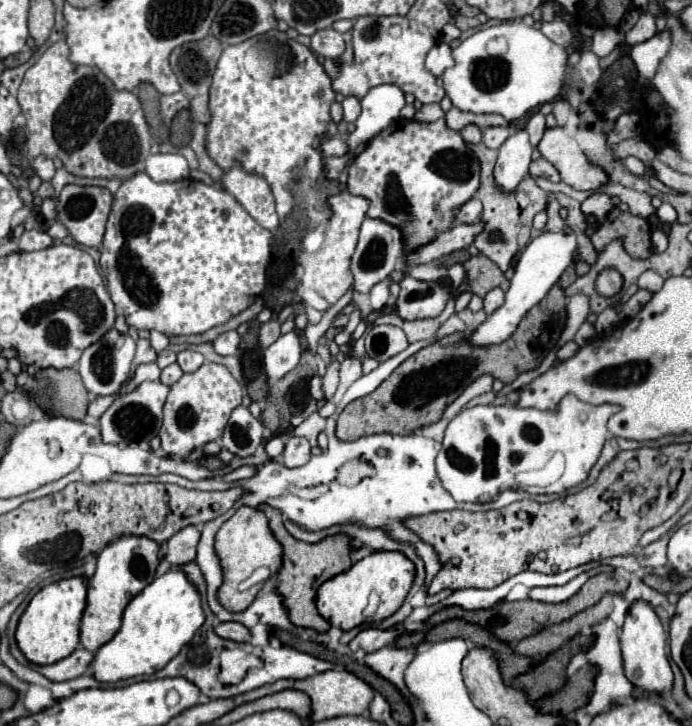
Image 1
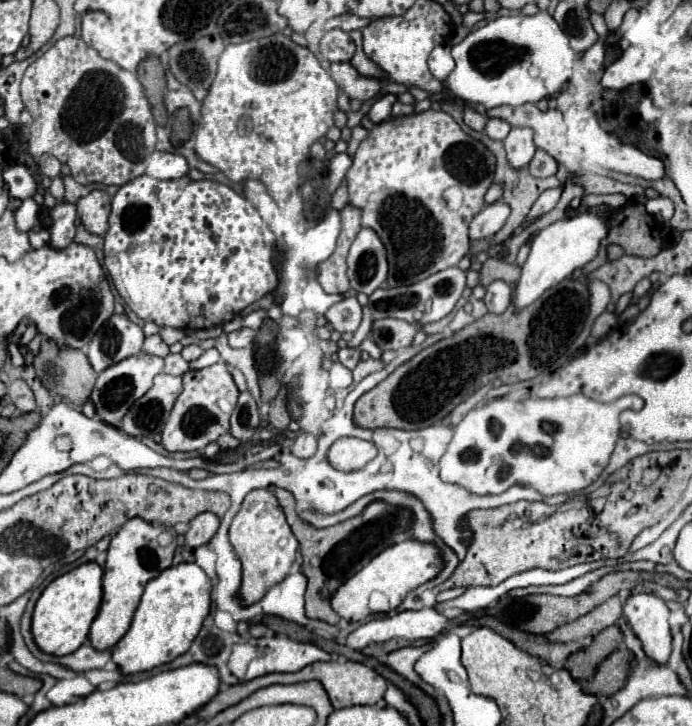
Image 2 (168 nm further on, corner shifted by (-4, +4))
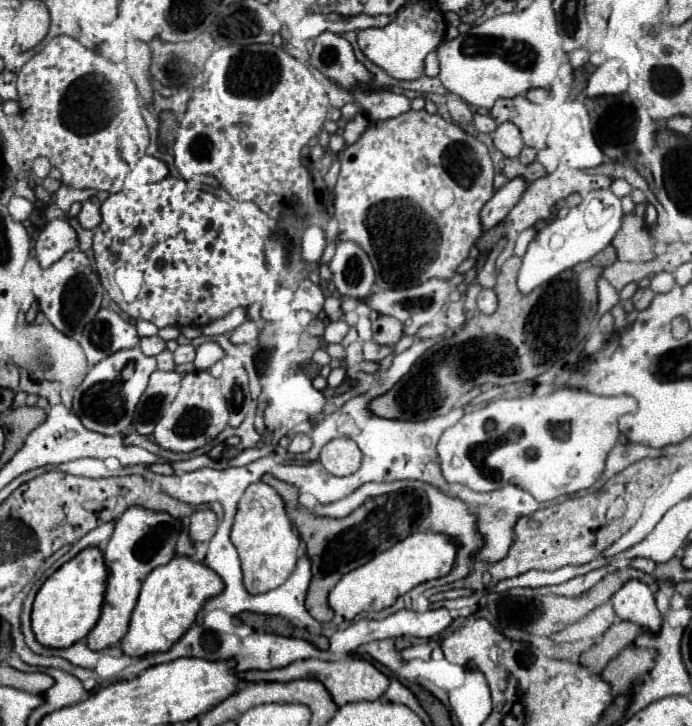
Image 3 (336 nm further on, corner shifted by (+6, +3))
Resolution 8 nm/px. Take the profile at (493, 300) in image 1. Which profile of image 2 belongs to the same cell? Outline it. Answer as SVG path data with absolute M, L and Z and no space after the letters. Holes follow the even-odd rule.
M494 281L490 287L486 287L486 297L484 303L488 311L492 313L504 313L510 305L512 299L512 287L504 281Z

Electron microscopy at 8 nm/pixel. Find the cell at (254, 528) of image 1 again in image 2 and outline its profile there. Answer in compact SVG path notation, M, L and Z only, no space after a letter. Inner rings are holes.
M254 489L246 495L238 515L230 525L228 535L242 563L242 585L238 591L238 599L242 607L248 607L262 599L272 585L280 583L288 575L298 553L298 541L292 535L276 497L268 489Z

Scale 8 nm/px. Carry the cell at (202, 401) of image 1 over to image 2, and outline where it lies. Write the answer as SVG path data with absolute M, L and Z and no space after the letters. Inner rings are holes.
M224 361L206 369L188 371L182 375L184 389L178 395L170 419L162 431L162 445L168 451L202 451L208 443L216 441L230 429L230 415L238 399L238 387Z

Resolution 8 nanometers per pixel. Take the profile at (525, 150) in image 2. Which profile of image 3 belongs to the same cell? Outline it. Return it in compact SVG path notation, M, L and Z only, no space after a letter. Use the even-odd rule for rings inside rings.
M504 122L494 130L494 146L506 156L506 158L516 158L522 150L522 136L518 126L512 122Z

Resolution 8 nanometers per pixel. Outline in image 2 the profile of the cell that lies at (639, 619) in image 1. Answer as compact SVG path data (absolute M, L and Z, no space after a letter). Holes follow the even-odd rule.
M652 593L630 595L624 603L624 617L634 629L634 635L642 641L648 657L654 657L658 665L664 665L670 657L672 635L668 625L666 603Z

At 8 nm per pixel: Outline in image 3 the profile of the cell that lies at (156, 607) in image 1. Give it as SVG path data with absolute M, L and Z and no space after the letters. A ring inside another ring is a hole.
M176 556L168 564L154 568L142 584L140 598L132 612L128 634L120 642L124 654L146 656L150 652L166 652L194 624L196 614L200 612L204 602L208 598L214 598L222 590L222 578L204 562L196 562L188 556Z

